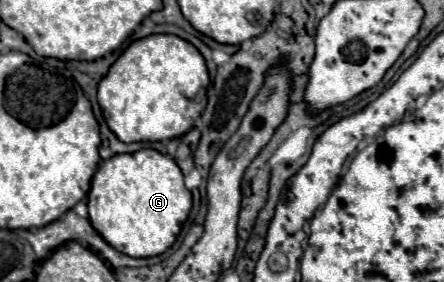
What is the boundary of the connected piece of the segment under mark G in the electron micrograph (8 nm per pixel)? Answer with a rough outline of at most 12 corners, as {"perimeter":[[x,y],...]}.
{"perimeter":[[154,149],[100,163],[92,227],[154,257],[192,209],[176,161]]}

